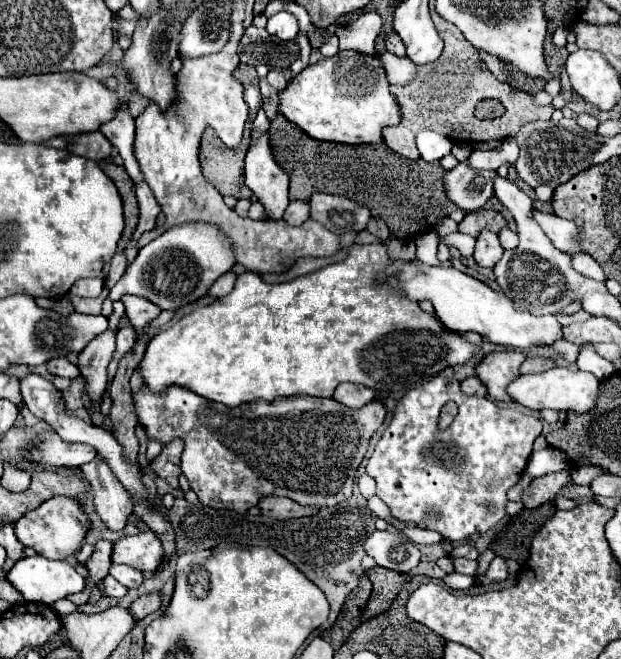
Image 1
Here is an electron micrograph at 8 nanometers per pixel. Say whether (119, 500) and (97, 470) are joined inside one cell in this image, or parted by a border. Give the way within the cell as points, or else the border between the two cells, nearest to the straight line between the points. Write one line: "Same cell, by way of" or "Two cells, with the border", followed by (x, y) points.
Same cell, by way of (107, 483)

